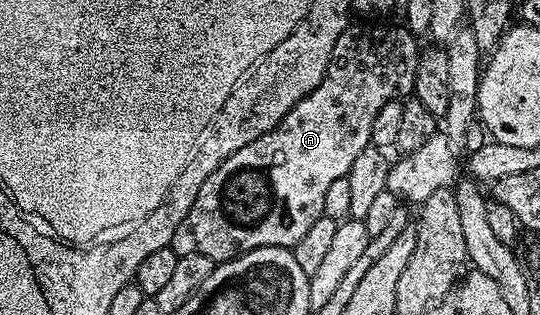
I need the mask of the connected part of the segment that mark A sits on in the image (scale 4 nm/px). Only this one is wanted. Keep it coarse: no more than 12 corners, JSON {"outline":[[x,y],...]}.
{"outline":[[356,23],[203,181],[174,253],[291,249],[412,96],[418,36]]}

